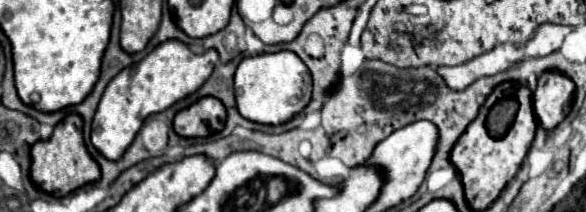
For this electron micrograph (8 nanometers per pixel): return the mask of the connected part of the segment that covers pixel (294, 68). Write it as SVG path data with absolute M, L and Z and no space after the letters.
M291 50L247 56L235 72L235 100L243 118L259 124L283 124L299 114L311 100L309 68Z

